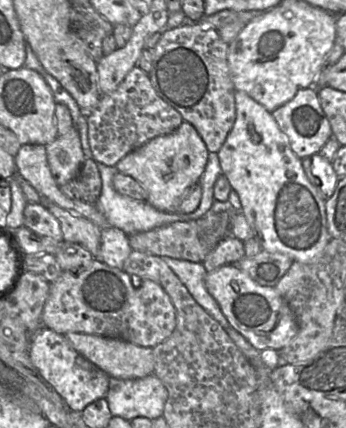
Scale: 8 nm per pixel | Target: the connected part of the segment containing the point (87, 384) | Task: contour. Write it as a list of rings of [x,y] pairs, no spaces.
[[[40,327],[32,335],[28,353],[33,366],[65,400],[70,410],[82,412],[90,403],[106,397],[111,377],[77,352],[65,335]]]

